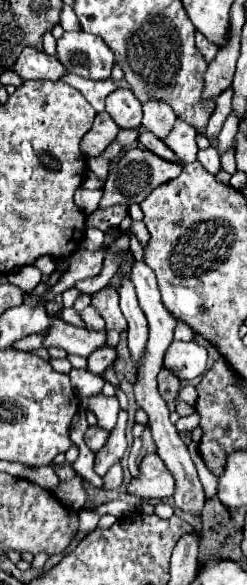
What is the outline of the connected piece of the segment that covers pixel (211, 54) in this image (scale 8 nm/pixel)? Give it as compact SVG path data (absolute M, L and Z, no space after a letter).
M197 32L197 36L195 36L195 48L203 54L203 58L205 58L207 64L215 58L215 54L217 54L217 50L219 50L219 48L215 48L215 44L211 44L207 38L199 36L199 32Z

